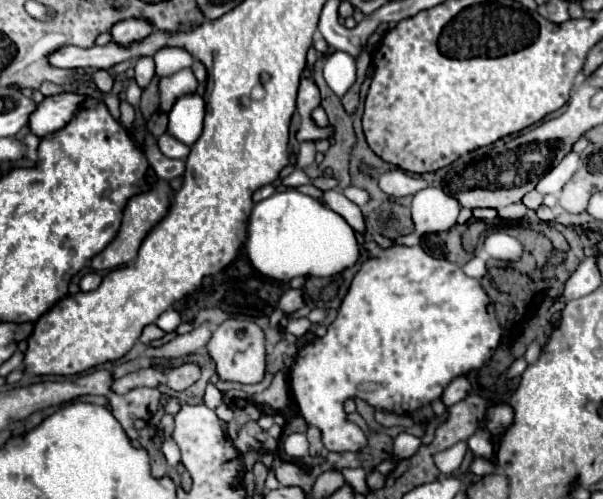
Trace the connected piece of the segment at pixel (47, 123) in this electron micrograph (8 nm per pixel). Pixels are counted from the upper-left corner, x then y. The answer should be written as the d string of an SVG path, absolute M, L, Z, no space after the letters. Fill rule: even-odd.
M61 92L61 94L45 98L29 118L29 126L33 134L43 138L67 126L71 118L79 112L85 98L87 96L75 94L75 92Z

